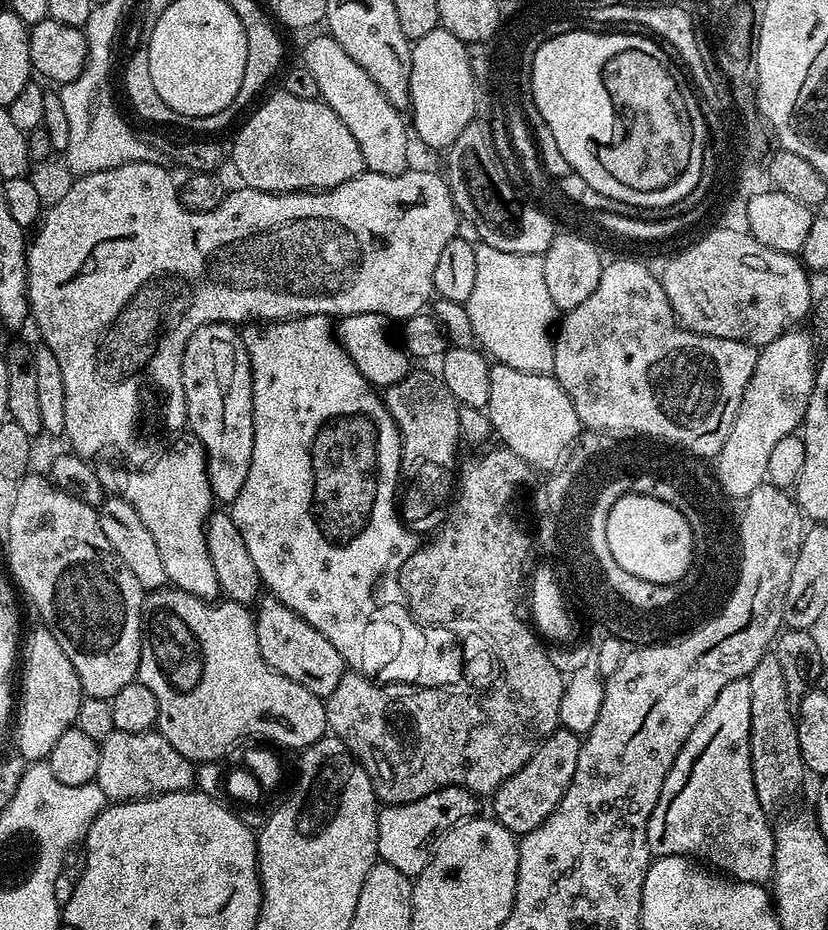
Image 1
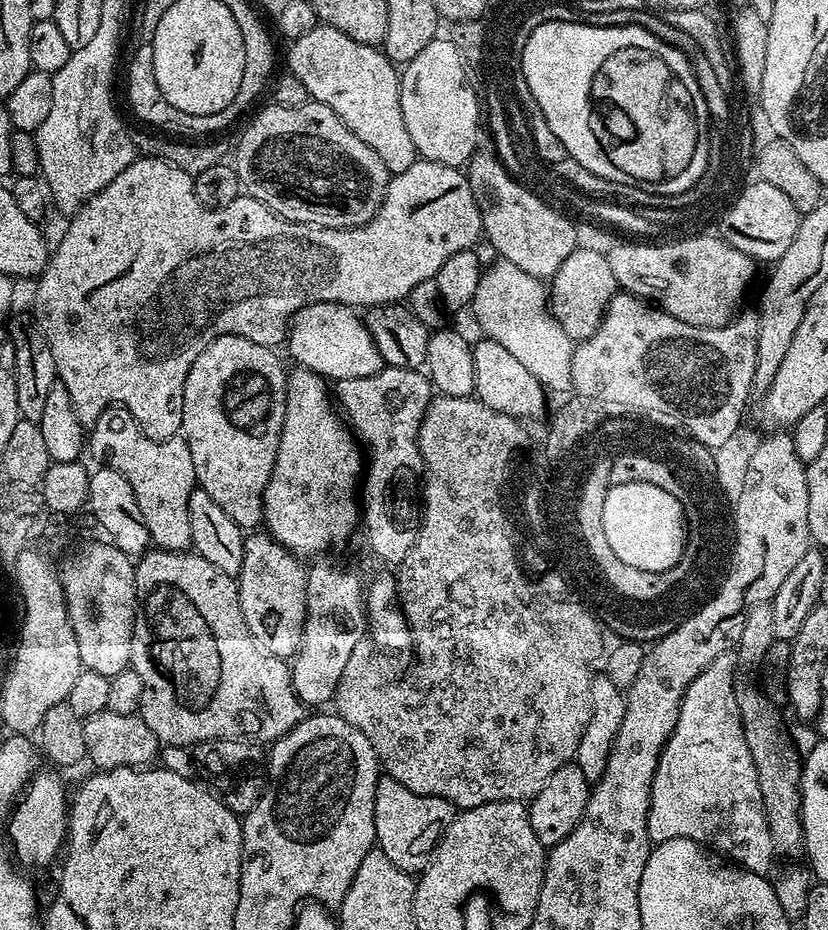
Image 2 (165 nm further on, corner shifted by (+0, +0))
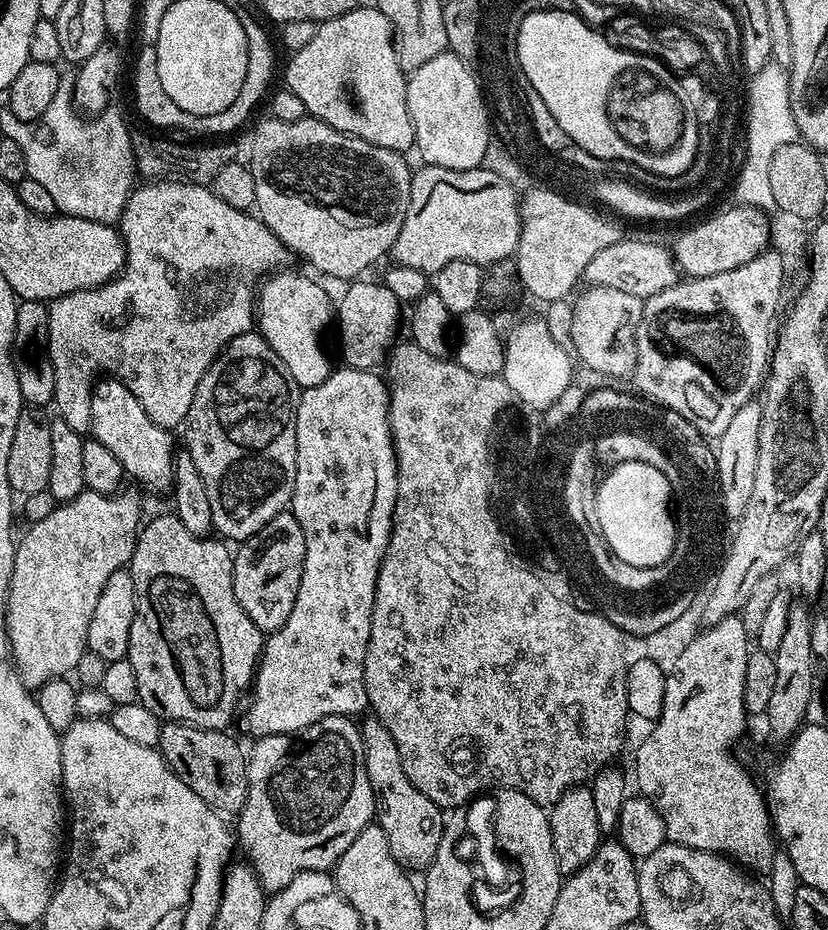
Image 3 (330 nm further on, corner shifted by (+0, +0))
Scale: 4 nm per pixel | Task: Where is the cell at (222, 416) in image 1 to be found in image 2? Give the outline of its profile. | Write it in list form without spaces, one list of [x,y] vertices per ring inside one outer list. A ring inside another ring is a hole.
[[[220,336],[194,358],[182,390],[182,432],[190,446],[190,458],[194,458],[197,485],[245,530],[255,529],[264,519],[264,491],[270,482],[282,422],[286,418],[288,372],[276,354],[244,336]]]

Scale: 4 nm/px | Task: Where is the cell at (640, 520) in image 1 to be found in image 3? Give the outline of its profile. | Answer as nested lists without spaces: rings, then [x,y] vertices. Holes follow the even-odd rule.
[[[624,461],[609,469],[595,485],[595,506],[598,526],[609,551],[622,562],[636,567],[656,567],[670,558],[677,536],[677,521],[674,512],[668,509],[670,489],[661,470],[640,461]]]

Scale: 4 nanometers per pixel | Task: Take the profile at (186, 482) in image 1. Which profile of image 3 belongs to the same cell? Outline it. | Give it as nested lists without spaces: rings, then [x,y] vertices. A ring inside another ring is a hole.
[[[100,378],[92,386],[92,401],[90,402],[91,439],[102,442],[118,462],[122,462],[125,473],[132,476],[138,483],[144,484],[148,492],[167,493],[172,487],[172,479],[176,473],[174,463],[173,433],[167,428],[150,422],[146,410],[126,390],[122,380],[115,378]]]

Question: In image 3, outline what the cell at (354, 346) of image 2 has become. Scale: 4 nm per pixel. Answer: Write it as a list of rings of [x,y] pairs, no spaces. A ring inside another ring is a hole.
[[[277,271],[259,285],[254,300],[254,324],[259,335],[286,362],[286,370],[301,389],[318,386],[334,370],[324,349],[324,331],[334,320],[334,300],[319,284],[319,279],[299,276],[296,272]],[[268,280],[268,281],[267,281]]]

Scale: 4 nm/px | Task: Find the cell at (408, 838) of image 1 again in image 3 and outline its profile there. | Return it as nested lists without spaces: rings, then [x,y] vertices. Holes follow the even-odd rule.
[[[369,718],[362,724],[364,738],[364,765],[370,778],[370,786],[376,799],[375,823],[386,830],[386,842],[390,842],[390,854],[406,870],[420,868],[427,870],[438,854],[438,846],[442,842],[445,813],[410,778],[406,778],[406,770],[402,770],[402,758],[398,758],[398,746],[390,738],[390,730],[382,726],[382,722]]]

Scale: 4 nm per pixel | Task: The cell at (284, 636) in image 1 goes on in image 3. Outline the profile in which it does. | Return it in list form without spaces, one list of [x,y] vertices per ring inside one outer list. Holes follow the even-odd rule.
[[[285,510],[270,518],[270,522],[266,522],[258,534],[243,541],[237,548],[240,549],[235,549],[232,558],[234,594],[254,626],[258,626],[265,634],[276,632],[286,618],[290,618],[290,610],[294,610],[294,598],[298,598],[306,554],[302,526],[298,526],[298,518],[294,518],[291,511]]]

